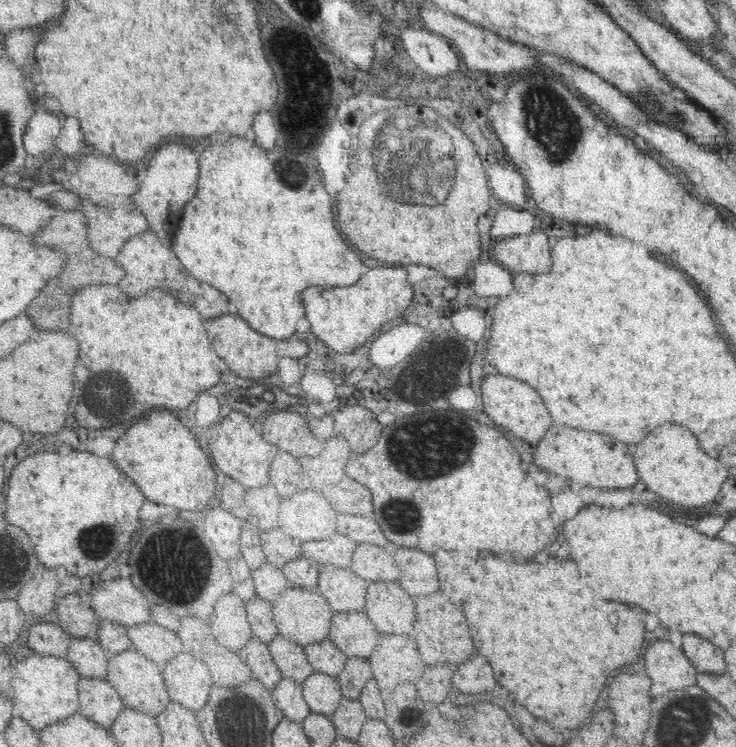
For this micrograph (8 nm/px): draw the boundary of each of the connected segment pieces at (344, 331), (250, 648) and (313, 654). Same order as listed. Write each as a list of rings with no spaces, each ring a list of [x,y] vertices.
[[[374,268],[364,274],[358,284],[348,288],[304,290],[302,300],[312,332],[336,352],[354,352],[370,336],[374,336],[376,330],[384,326],[384,322],[398,318],[406,310],[406,306],[410,306],[414,292],[406,276],[408,272],[404,268]]]
[[[252,638],[242,650],[242,658],[248,662],[256,680],[268,690],[273,689],[283,677],[282,671],[274,662],[274,657],[268,649],[268,644]]]
[[[330,640],[320,641],[316,644],[306,645],[303,647],[306,653],[306,659],[316,672],[336,676],[338,672],[342,672],[346,656],[330,642]]]

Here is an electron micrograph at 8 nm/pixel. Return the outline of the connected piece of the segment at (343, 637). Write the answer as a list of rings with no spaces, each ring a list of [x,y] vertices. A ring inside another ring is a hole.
[[[354,612],[354,622],[348,616],[348,622],[344,620],[344,626],[334,622],[332,632],[328,632],[328,637],[344,654],[348,656],[370,656],[374,648],[374,624],[366,614],[356,614]]]

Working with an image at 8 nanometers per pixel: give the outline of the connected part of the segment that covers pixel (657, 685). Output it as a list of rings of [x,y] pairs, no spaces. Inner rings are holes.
[[[662,642],[662,654],[652,654],[648,676],[652,678],[652,696],[662,696],[668,690],[694,686],[698,682],[694,664],[686,658],[686,653],[670,642]]]

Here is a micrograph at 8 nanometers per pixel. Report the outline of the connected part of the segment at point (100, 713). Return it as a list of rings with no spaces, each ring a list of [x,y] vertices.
[[[82,676],[78,682],[78,698],[80,698],[80,710],[88,714],[90,720],[112,726],[118,712],[122,710],[122,700],[114,692],[114,688],[104,680],[90,680],[86,682],[87,676]]]

